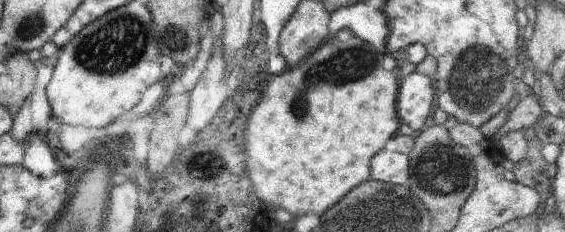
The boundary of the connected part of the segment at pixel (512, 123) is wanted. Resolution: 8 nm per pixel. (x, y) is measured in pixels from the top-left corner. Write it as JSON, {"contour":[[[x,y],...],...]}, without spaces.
{"contour":[[[532,91],[531,96],[524,98],[523,100],[521,99],[521,101],[516,101],[515,105],[511,108],[506,123],[494,136],[491,136],[491,138],[496,142],[502,136],[505,136],[510,132],[531,128],[539,121],[539,118],[543,116],[544,113],[545,110],[537,97],[537,92]]]}

